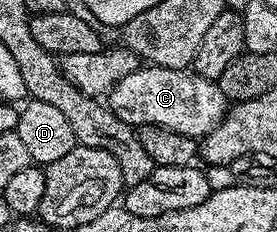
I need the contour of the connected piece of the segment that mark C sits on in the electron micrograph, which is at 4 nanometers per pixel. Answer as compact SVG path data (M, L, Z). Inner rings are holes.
M141 65L134 73L122 77L122 81L108 92L106 102L114 117L122 117L122 121L131 127L139 129L158 125L197 141L223 121L230 106L217 80L197 75L192 69L166 69L151 65Z

